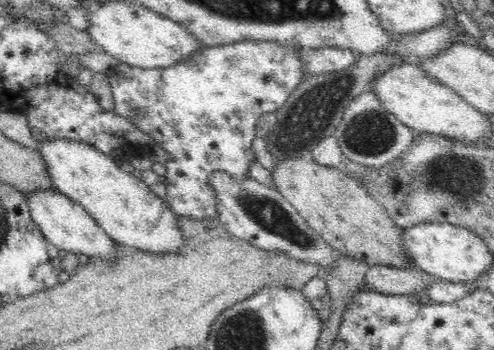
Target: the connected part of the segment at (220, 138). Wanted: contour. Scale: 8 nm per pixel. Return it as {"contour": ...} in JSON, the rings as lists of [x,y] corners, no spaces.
{"contour":[[[243,40],[240,42],[225,44],[225,45],[216,45],[211,47],[204,47],[203,49],[197,50],[195,53],[192,53],[188,58],[182,59],[180,62],[175,62],[172,66],[165,66],[165,67],[146,67],[146,68],[140,68],[135,66],[130,66],[129,64],[119,62],[117,65],[112,66],[108,70],[109,75],[109,82],[111,84],[112,93],[113,93],[113,100],[115,105],[115,113],[120,114],[120,117],[130,121],[132,125],[136,125],[142,133],[146,135],[150,135],[152,137],[152,141],[154,141],[154,144],[159,144],[164,150],[166,150],[166,153],[168,153],[168,156],[170,157],[169,160],[166,160],[166,180],[165,180],[165,189],[167,190],[167,201],[166,203],[171,207],[171,209],[175,212],[176,215],[182,215],[194,219],[216,219],[219,218],[216,210],[216,197],[214,189],[212,188],[212,185],[209,183],[209,177],[210,174],[214,174],[214,172],[226,172],[227,174],[230,174],[230,176],[234,177],[234,179],[243,179],[244,177],[249,177],[249,167],[250,164],[254,161],[257,161],[254,152],[252,152],[252,142],[255,139],[255,130],[256,125],[259,119],[264,118],[264,116],[269,116],[270,114],[275,114],[275,111],[278,110],[278,108],[282,108],[282,106],[288,101],[288,98],[290,98],[290,95],[292,95],[292,92],[296,89],[298,86],[298,83],[306,77],[305,72],[303,71],[303,62],[301,62],[299,54],[297,51],[295,51],[294,48],[280,44],[278,42],[270,42],[270,41],[258,41],[258,40]]]}

